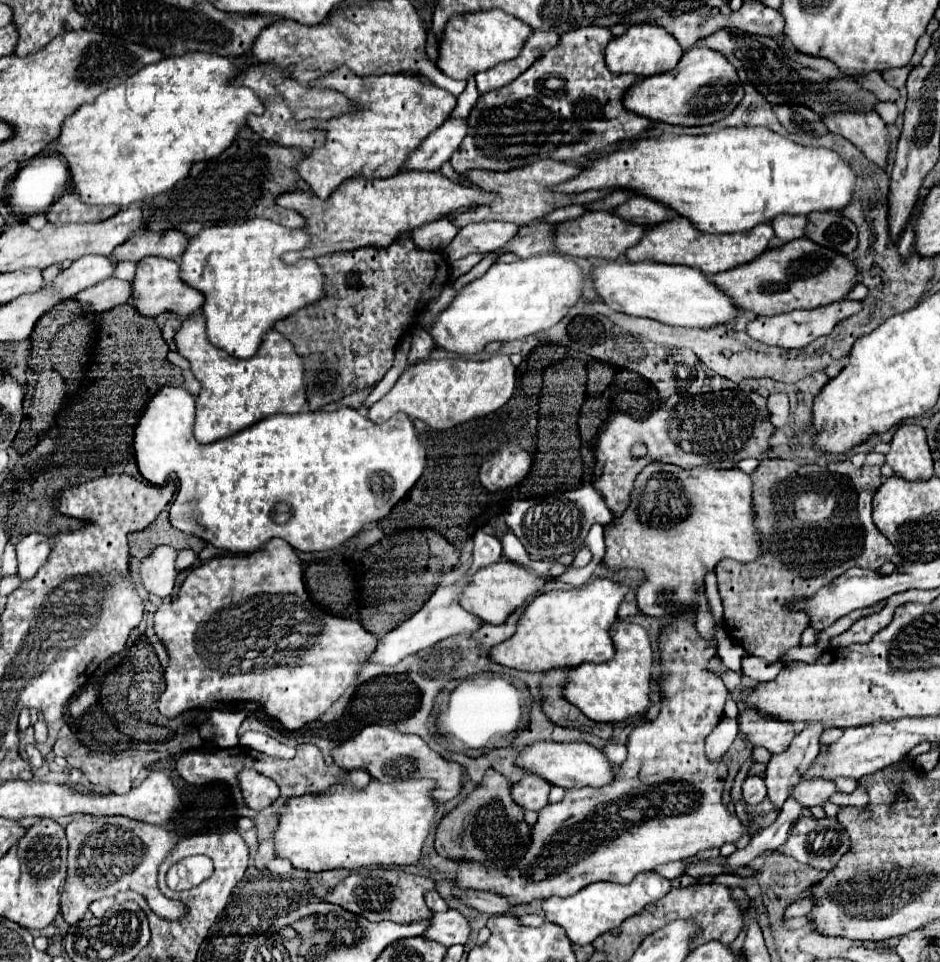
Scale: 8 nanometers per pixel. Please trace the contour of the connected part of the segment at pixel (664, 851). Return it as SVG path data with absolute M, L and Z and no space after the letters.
M677 617L659 635L659 649L661 649L661 663L663 663L663 667L661 667L661 673L663 673L661 675L661 689L663 689L661 713L657 715L657 719L653 719L653 721L649 721L645 725L639 725L639 727L635 727L631 731L631 735L627 739L629 755L627 755L625 763L619 765L619 777L615 777L615 781L611 785L605 785L605 787L569 789L561 803L555 803L555 805L549 803L543 811L539 811L539 819L533 825L531 845L529 845L529 849L525 853L525 859L517 867L511 867L507 871L505 869L483 869L483 865L461 861L461 869L457 873L457 885L467 887L467 889L477 889L477 891L495 891L499 895L505 895L509 901L519 901L519 903L523 903L523 901L529 903L533 899L547 899L547 897L553 897L553 895L569 897L571 893L577 893L579 889L583 889L583 887L587 887L589 883L595 883L595 881L613 881L613 883L629 885L635 875L639 875L643 871L653 871L661 863L671 863L671 861L679 861L679 859L691 859L703 849L715 849L715 847L719 849L725 843L737 843L745 833L749 833L749 835L755 833L755 829L751 827L751 819L749 819L749 825L745 825L743 819L737 813L727 811L727 807L723 805L723 791L725 791L725 785L729 781L729 757L723 755L721 759L711 761L705 755L705 739L717 727L717 723L723 719L723 705L725 705L725 695L727 695L727 689L725 689L721 677L707 669L709 659L715 655L715 645L711 641L705 641L705 639L699 637L699 633L695 631L695 621L691 621L689 617Z

